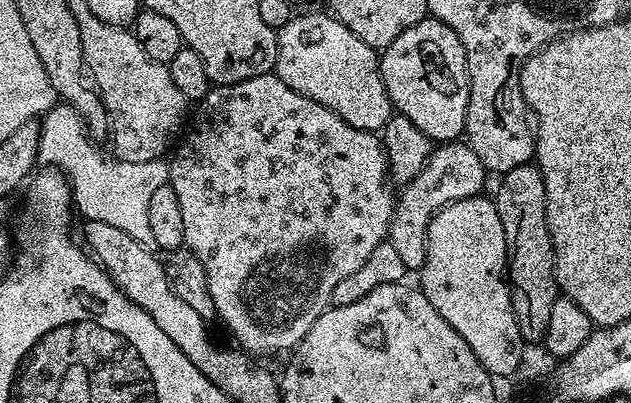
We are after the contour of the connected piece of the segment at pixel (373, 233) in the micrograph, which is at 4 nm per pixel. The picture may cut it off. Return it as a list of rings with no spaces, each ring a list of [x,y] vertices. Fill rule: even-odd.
[[[277,74],[211,87],[197,108],[198,113],[195,116],[193,113],[192,116],[194,129],[181,137],[177,145],[178,153],[174,160],[169,161],[168,182],[176,194],[176,202],[180,202],[180,218],[184,218],[185,247],[192,254],[196,254],[196,258],[200,258],[200,266],[204,266],[206,285],[208,292],[212,294],[217,319],[222,319],[227,330],[238,339],[237,347],[258,358],[268,355],[269,352],[285,353],[294,349],[304,338],[304,334],[308,334],[312,322],[316,322],[316,318],[320,318],[320,314],[331,307],[332,290],[336,290],[337,284],[343,278],[348,278],[348,274],[360,270],[360,266],[368,262],[376,246],[383,244],[390,235],[390,219],[394,213],[396,192],[388,175],[386,149],[375,133],[348,126],[348,122],[344,122],[344,118],[337,116],[332,109],[320,106],[320,102],[312,102],[312,98],[304,98],[304,94],[292,90],[292,86],[288,86]]]

